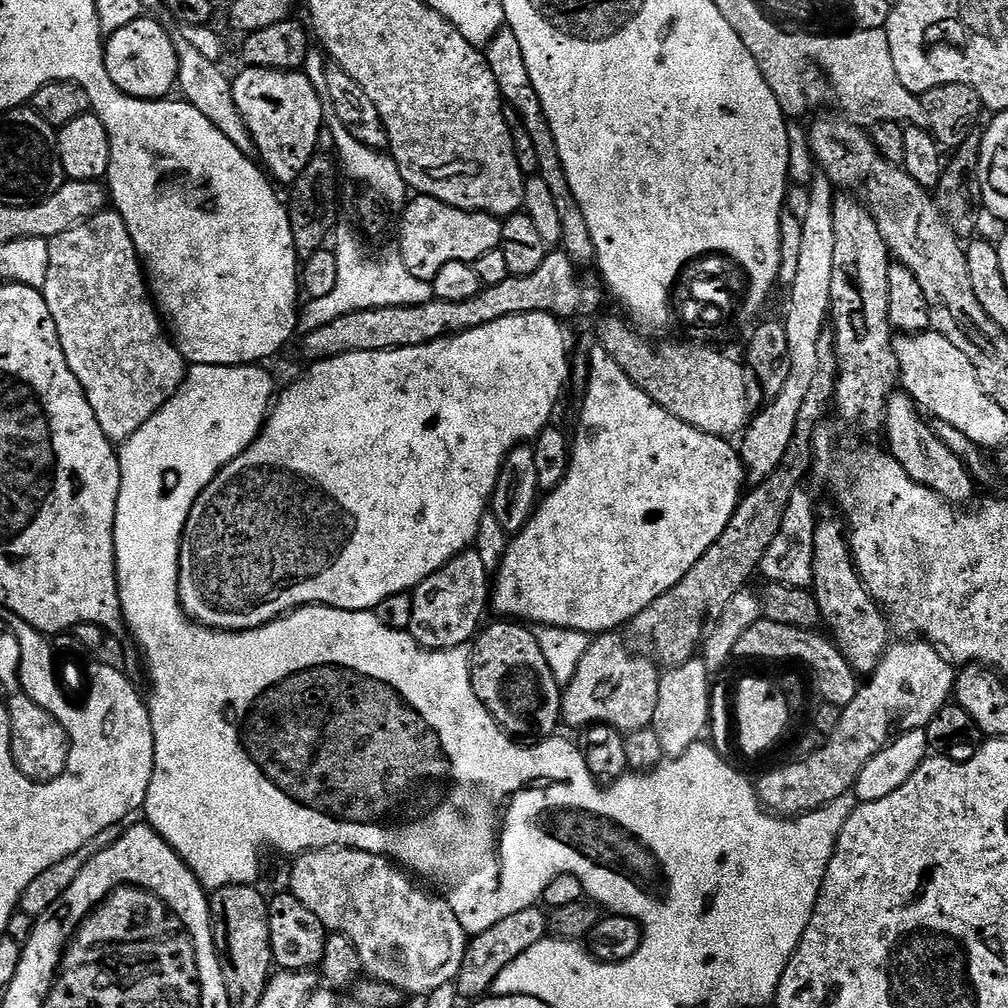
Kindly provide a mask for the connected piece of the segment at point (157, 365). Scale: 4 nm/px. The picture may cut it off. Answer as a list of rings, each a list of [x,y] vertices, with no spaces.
[[[115,210],[99,212],[83,224],[75,224],[67,228],[62,234],[53,236],[48,241],[50,264],[46,273],[46,284],[42,289],[46,306],[50,306],[50,318],[54,318],[54,326],[58,326],[58,338],[62,342],[62,354],[66,354],[66,362],[70,370],[74,370],[74,378],[82,386],[86,398],[90,402],[90,410],[94,410],[94,418],[98,418],[98,426],[102,426],[102,434],[113,442],[123,442],[131,438],[182,386],[186,375],[186,361],[182,353],[176,349],[176,345],[165,325],[162,317],[150,295],[150,285],[146,279],[146,273],[140,263],[140,255],[136,253],[134,242],[130,238],[130,230],[126,230],[126,222]]]

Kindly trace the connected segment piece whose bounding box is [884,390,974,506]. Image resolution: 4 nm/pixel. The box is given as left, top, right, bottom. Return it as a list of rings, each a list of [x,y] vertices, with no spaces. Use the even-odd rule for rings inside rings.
[[[903,390],[892,393],[888,400],[888,409],[884,425],[888,432],[887,451],[891,452],[893,458],[902,462],[902,468],[914,478],[916,482],[934,490],[944,500],[949,500],[957,506],[964,506],[972,496],[974,481],[967,466],[942,442],[942,438],[936,436],[936,429],[931,423],[927,424],[925,413],[919,404]]]

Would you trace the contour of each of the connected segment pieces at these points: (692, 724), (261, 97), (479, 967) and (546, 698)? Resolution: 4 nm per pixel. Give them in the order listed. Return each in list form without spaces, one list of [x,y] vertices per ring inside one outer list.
[[[693,658],[687,660],[677,668],[667,669],[660,677],[658,686],[658,710],[654,710],[652,728],[658,734],[658,742],[662,742],[665,757],[681,756],[690,750],[690,746],[701,743],[704,731],[708,728],[708,715],[712,712],[712,692],[708,689],[710,673],[703,659]]]
[[[245,67],[244,72],[234,76],[232,80],[232,93],[234,94],[234,106],[238,106],[238,114],[246,122],[246,130],[250,130],[252,141],[256,147],[255,155],[259,163],[266,169],[267,175],[277,185],[291,186],[296,179],[306,170],[312,157],[317,155],[320,144],[320,127],[324,124],[324,112],[326,116],[326,104],[321,96],[314,90],[310,78],[303,71],[283,72],[282,70],[270,70],[269,68]]]
[[[533,906],[526,910],[518,910],[518,914],[510,914],[502,918],[502,922],[494,922],[494,926],[481,928],[468,941],[468,949],[464,951],[462,966],[455,978],[457,993],[466,1001],[475,1002],[487,997],[494,986],[494,978],[518,958],[518,954],[526,954],[530,946],[542,942],[550,932],[550,916],[543,907]]]
[[[520,622],[489,623],[475,637],[470,648],[470,667],[472,669],[472,689],[474,694],[486,706],[486,710],[495,718],[496,723],[513,738],[548,738],[553,735],[556,727],[561,727],[562,685],[550,674],[550,666],[538,646],[538,638],[531,627]]]

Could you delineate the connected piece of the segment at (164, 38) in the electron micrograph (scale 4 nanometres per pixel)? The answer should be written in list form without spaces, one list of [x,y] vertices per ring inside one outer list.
[[[141,18],[111,33],[104,45],[104,61],[114,86],[139,100],[165,99],[171,93],[168,91],[177,87],[178,58],[172,37],[173,33],[167,32],[156,18]]]

